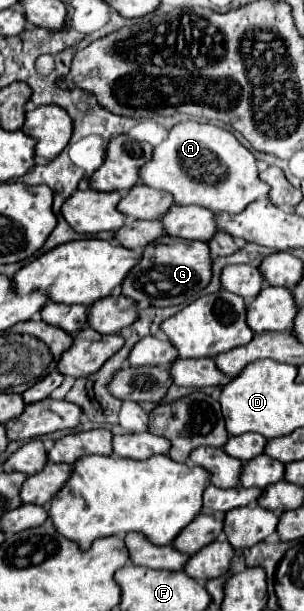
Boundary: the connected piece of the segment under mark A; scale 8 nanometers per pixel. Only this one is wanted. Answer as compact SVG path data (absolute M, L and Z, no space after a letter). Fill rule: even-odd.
M183 121L169 129L167 139L153 149L153 159L141 167L139 181L169 191L177 205L201 205L215 213L241 213L249 203L269 193L269 185L259 179L253 153L233 133L197 121Z

